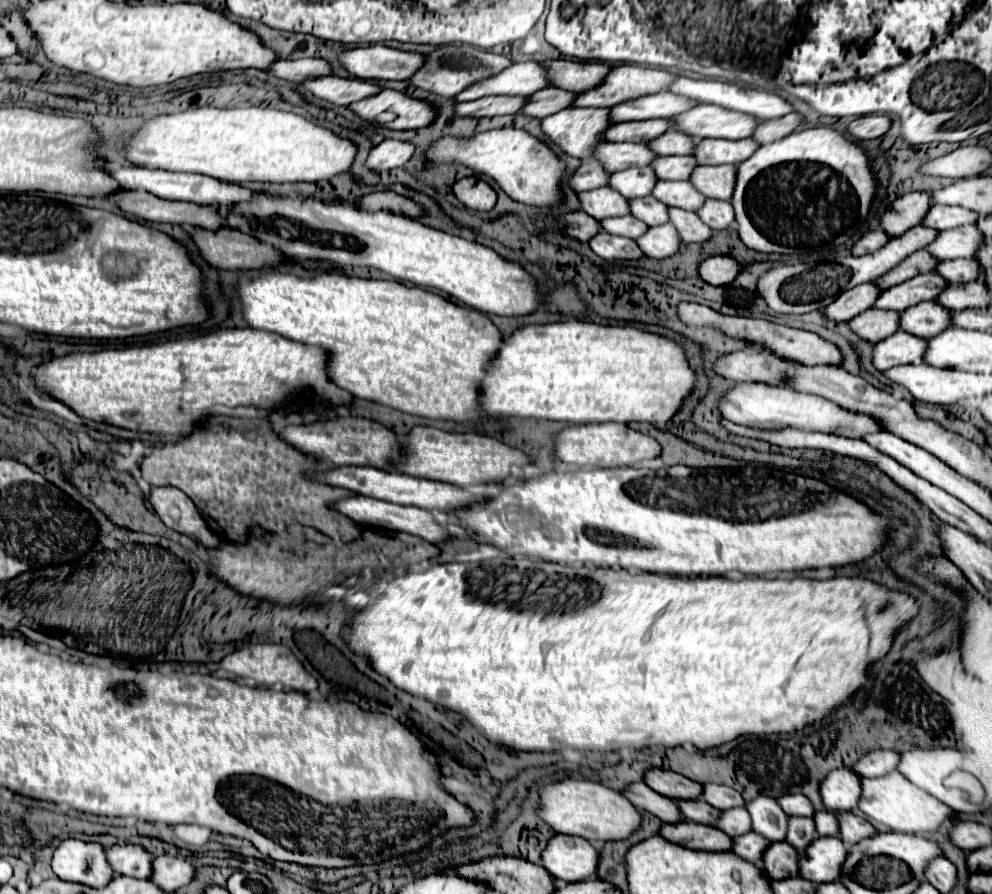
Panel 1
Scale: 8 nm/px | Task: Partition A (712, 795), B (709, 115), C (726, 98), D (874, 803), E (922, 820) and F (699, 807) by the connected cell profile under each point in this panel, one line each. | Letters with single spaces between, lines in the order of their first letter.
A
B
C
D E
F

